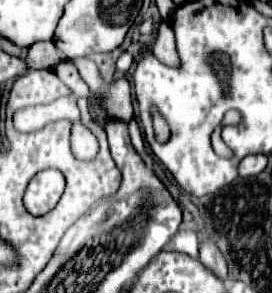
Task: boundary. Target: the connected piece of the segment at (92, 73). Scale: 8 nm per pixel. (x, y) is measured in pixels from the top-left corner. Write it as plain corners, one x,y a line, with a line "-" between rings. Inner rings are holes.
88,58
72,60
82,76
82,80
90,88
90,108
94,122
106,128
106,122
126,122
130,124
134,116
132,96
130,96
130,82
120,76
114,82
104,82
96,64

